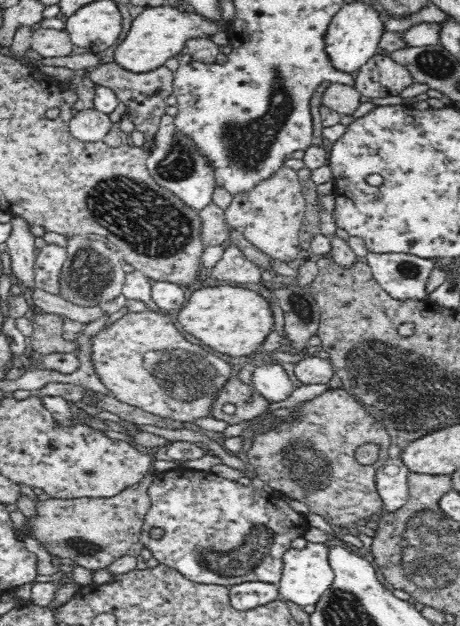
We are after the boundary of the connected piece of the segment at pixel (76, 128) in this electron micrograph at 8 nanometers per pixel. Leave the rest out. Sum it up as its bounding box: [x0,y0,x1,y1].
[69,107,111,142]

